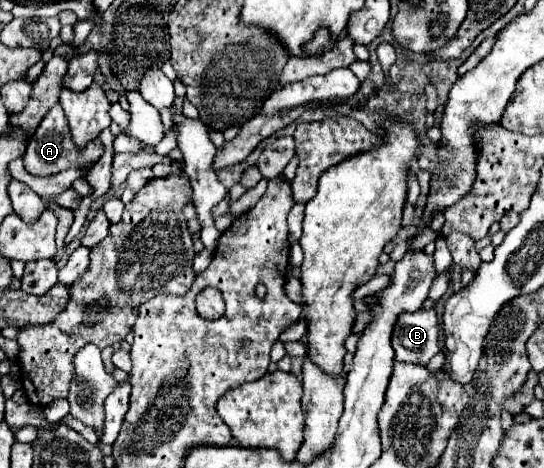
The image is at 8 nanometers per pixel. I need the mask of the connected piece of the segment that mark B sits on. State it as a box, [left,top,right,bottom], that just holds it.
[391,307,441,365]

